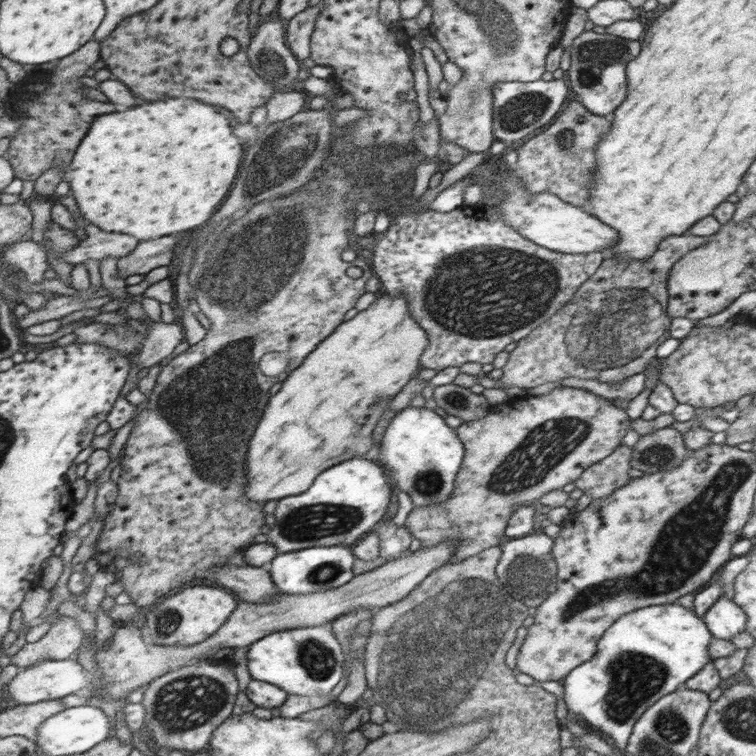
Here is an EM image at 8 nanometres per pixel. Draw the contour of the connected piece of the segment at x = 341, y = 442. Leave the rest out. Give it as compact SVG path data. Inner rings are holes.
M378 293L365 310L353 313L343 322L327 342L319 342L319 350L315 350L311 358L305 358L307 362L299 365L299 370L292 370L280 382L277 394L269 398L263 416L259 418L255 434L251 434L247 458L247 498L251 502L265 504L302 494L319 472L343 460L363 456L373 446L375 422L383 412L391 410L390 399L413 378L428 345L425 332L411 320L407 308L409 303L403 295L392 297Z

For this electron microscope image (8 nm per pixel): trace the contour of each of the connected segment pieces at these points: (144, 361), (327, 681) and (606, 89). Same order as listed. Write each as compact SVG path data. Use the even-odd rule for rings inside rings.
M155 317L152 326L147 330L146 339L136 361L137 368L150 368L159 364L175 352L175 348L186 338L183 326L174 323L163 323Z
M329 622L319 626L279 630L268 634L258 641L252 642L246 656L251 678L268 682L277 688L283 689L286 694L307 697L330 692L333 686L339 682L339 678L341 678L341 662L345 662L345 654L343 654L341 643L334 637L332 626Z
M583 31L579 36L573 38L573 44L570 48L570 66L567 70L569 80L569 88L573 91L575 100L582 103L590 114L598 115L599 117L609 117L626 98L627 79L626 79L626 64L635 58L639 53L639 41L627 41L620 37L612 35L595 34L595 32Z

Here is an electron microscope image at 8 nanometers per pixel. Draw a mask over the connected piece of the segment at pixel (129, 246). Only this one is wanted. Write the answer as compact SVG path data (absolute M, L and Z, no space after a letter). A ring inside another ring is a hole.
M86 220L83 222L86 238L79 241L75 249L63 253L63 257L61 257L61 260L74 266L89 259L101 262L107 257L125 258L133 253L139 244L139 240L135 236L119 234L119 232L105 232Z

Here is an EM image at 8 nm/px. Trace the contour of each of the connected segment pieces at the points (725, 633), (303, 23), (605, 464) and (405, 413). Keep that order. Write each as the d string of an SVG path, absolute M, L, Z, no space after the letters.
M719 597L702 616L715 638L730 640L746 628L746 613L734 600Z
M307 8L286 20L286 40L297 58L309 57L310 35L313 32L315 18L317 18L317 10Z
M620 444L618 449L595 462L590 468L573 482L575 489L590 496L591 499L603 499L631 482L630 457L632 447Z
M407 406L397 411L396 415L391 418L391 424L383 433L381 456L385 458L383 468L387 470L387 474L391 474L391 480L395 482L395 486L409 494L414 508L429 509L433 504L447 500L441 496L447 496L453 490L453 478L463 459L463 445L455 436L455 432L445 424L442 414L438 410L431 411L425 407Z

